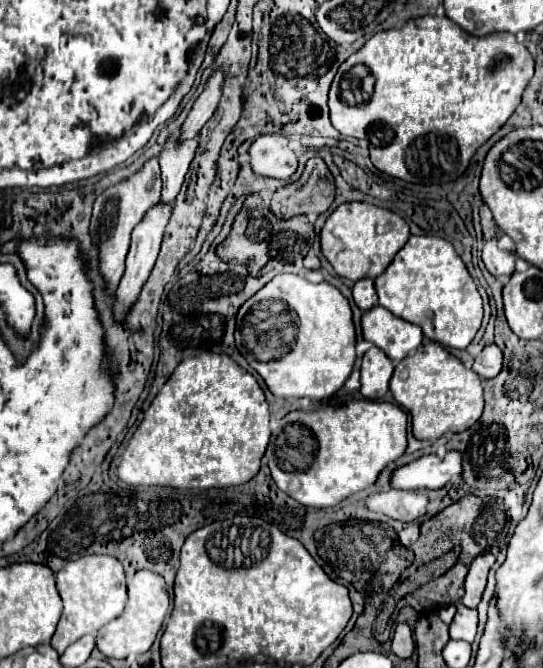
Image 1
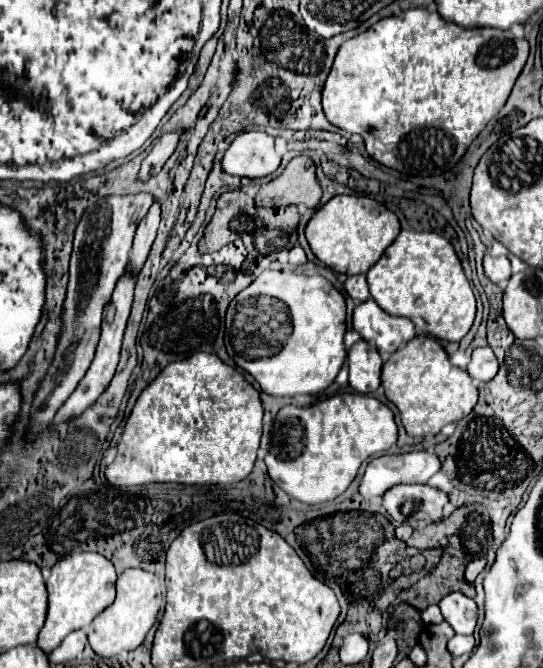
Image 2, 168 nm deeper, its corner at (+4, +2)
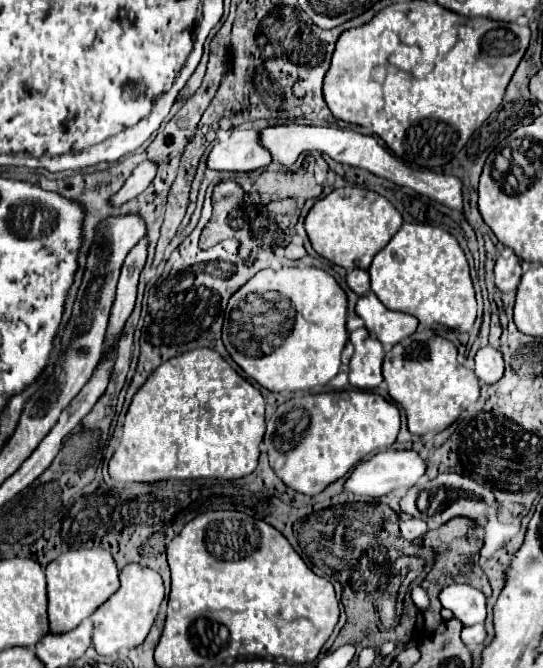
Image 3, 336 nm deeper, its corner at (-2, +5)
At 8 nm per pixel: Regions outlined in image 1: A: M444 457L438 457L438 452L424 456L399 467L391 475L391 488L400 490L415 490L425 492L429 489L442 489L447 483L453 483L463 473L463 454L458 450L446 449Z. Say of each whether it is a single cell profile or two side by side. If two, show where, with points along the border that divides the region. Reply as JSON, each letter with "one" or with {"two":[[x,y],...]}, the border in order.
{"A":"one"}

